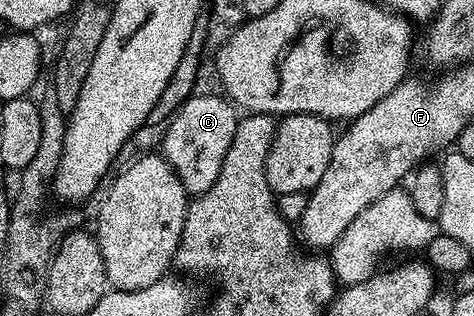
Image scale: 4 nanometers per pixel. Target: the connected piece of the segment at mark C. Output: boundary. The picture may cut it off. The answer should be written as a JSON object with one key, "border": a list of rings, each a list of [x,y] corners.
{"border":[[[193,94],[175,116],[167,121],[164,129],[162,155],[178,174],[182,186],[189,197],[201,196],[222,170],[222,161],[226,159],[226,150],[230,150],[230,142],[234,142],[234,130],[238,119],[237,105],[223,95],[200,96]]]}

